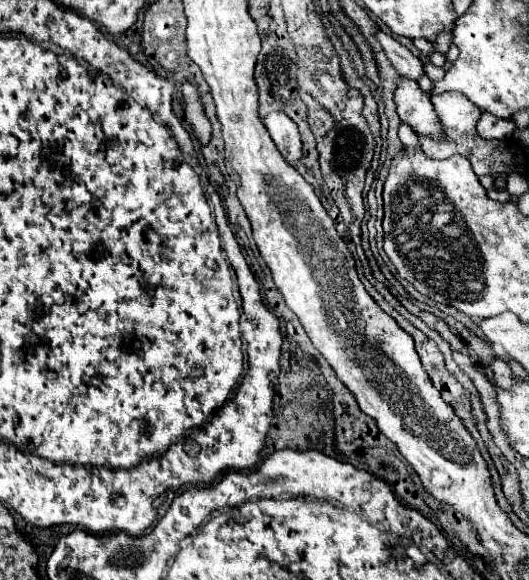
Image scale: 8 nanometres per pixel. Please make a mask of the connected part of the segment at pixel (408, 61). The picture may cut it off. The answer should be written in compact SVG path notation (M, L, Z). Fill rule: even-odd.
M377 32L377 38L387 54L387 58L391 60L391 64L395 66L395 70L405 76L405 78L411 78L411 80L419 80L423 74L425 74L425 68L423 68L423 62L413 56L405 46L401 46L393 36L389 34L383 34L383 32Z

